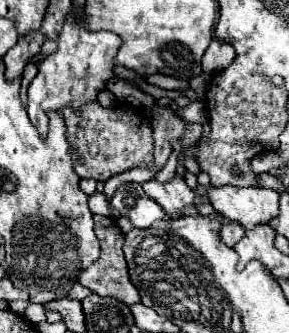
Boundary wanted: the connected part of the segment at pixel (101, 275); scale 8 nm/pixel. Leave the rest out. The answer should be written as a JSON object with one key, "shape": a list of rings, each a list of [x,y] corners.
{"shape":[[[94,215],[94,231],[96,231],[96,237],[100,241],[100,257],[98,261],[94,261],[88,269],[84,269],[84,273],[80,273],[78,277],[78,283],[82,283],[84,287],[88,287],[90,291],[102,295],[102,297],[114,297],[114,299],[120,299],[124,301],[128,307],[134,305],[134,303],[140,303],[140,293],[138,289],[132,285],[130,281],[130,275],[128,275],[128,267],[126,267],[126,261],[124,261],[124,253],[122,253],[122,243],[124,243],[124,235],[122,231],[118,229],[116,221],[112,217],[102,217],[102,215]]]}

